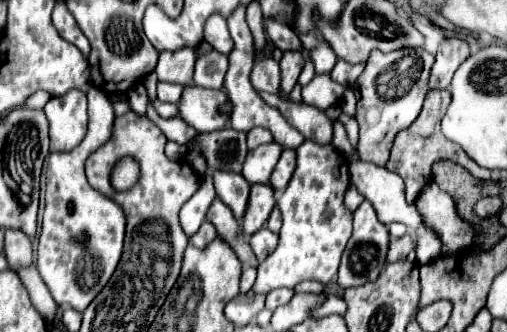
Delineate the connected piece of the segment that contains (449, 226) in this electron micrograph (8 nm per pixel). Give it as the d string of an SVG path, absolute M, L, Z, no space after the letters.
M434 182L426 184L416 200L416 208L424 220L424 226L432 228L442 242L442 256L456 256L472 244L474 228L456 214L452 198L442 192Z

